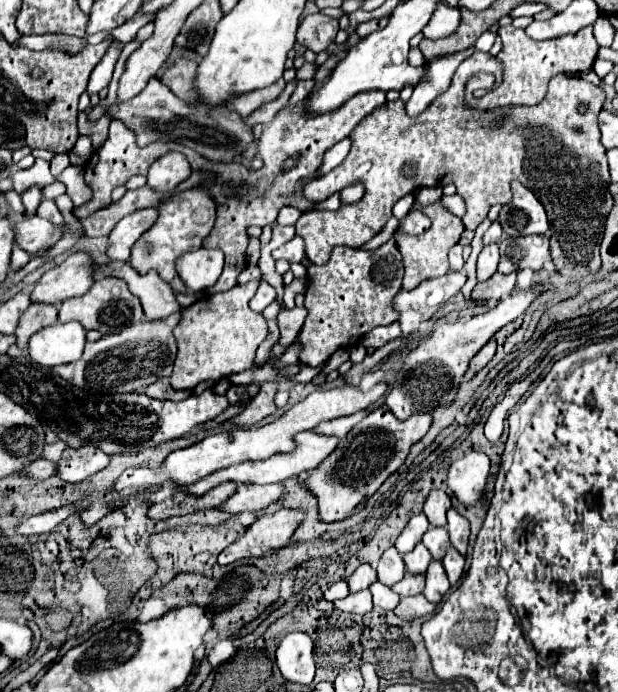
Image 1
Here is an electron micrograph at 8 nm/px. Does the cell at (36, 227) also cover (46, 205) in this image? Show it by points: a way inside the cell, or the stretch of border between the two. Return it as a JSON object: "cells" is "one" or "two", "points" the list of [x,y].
{"cells":"two","points":[[36,215],[40,216],[41,218],[46,218],[50,221],[53,221],[53,224],[55,226],[60,226],[63,222]]}

